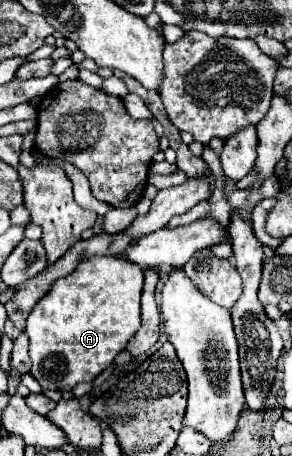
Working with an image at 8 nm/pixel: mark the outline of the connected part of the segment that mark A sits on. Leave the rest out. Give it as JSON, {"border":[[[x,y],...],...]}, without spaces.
{"border":[[[92,257],[82,261],[74,273],[56,279],[50,291],[34,305],[26,319],[24,333],[30,341],[30,359],[32,369],[30,375],[44,389],[72,391],[80,381],[92,381],[100,375],[114,357],[126,347],[128,339],[140,329],[140,295],[144,285],[142,267],[134,267],[126,263],[126,259],[118,257]]]}

